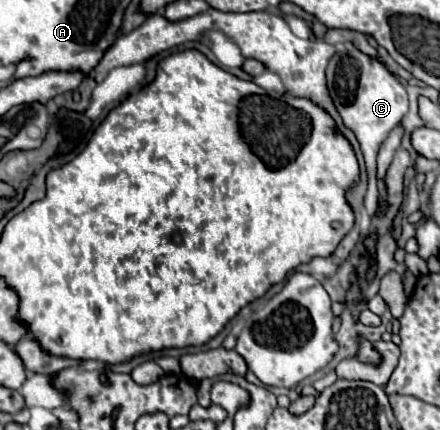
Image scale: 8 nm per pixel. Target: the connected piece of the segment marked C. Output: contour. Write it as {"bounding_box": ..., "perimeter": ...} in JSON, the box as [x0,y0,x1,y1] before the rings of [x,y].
{"bounding_box":[326,49,408,217],"perimeter":[[[358,49],[336,53],[330,59],[326,67],[326,83],[328,83],[330,97],[336,105],[336,111],[340,113],[344,125],[356,135],[360,143],[360,149],[366,161],[366,171],[368,171],[368,195],[370,195],[370,203],[364,203],[364,205],[366,205],[368,215],[372,217],[378,207],[376,157],[388,133],[408,113],[406,89],[400,85],[400,81],[390,71],[386,71],[386,67],[382,67],[382,63],[378,63],[378,59],[372,59]]]}

